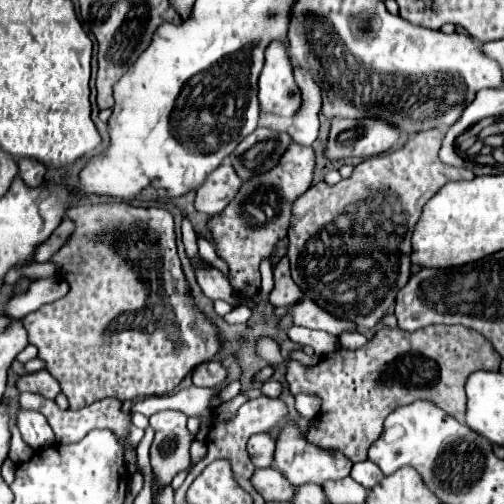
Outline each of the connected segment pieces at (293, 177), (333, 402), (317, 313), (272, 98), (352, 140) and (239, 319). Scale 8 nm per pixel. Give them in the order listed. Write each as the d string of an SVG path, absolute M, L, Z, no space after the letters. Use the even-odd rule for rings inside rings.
M290 143L278 165L266 173L242 181L236 197L222 213L208 221L208 231L214 241L218 259L228 265L228 281L240 299L254 299L260 291L260 263L270 259L276 243L286 237L292 217L292 203L312 185L314 151Z
M430 325L430 327L418 329L414 333L382 327L362 349L350 351L350 349L340 347L334 353L328 353L326 357L322 357L320 363L310 369L298 365L296 361L288 361L286 381L288 381L292 395L306 393L306 395L316 395L322 399L318 425L308 431L308 435L306 435L308 441L312 441L324 449L342 451L352 463L358 463L358 461L368 459L370 445L380 437L382 423L384 423L386 415L390 415L394 409L408 405L412 401L418 401L418 399L426 399L426 401L436 403L440 409L444 409L450 415L456 411L466 411L464 383L466 383L468 375L478 369L498 371L500 361L502 361L502 357L494 351L492 343L468 327Z
M308 297L290 309L276 309L276 311L278 311L278 315L284 315L290 311L294 317L294 325L308 327L308 329L320 329L320 331L326 331L332 335L340 335L344 331L356 331L358 329L358 325L354 325L352 321L342 321L342 319L330 315L328 311L318 307Z
M272 41L266 47L266 63L258 79L258 99L264 113L294 117L300 109L300 89L294 81L286 45Z
M332 119L324 155L328 159L346 157L374 157L396 145L400 133L376 119Z
M238 303L230 313L226 313L226 315L224 315L224 319L226 319L228 323L246 323L250 315L252 315L252 311L250 311L246 305Z

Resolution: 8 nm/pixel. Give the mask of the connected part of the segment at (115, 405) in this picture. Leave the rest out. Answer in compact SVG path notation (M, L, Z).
M22 393L20 395L20 407L22 409L30 409L30 411L40 411L46 419L48 419L48 423L50 423L50 427L54 429L54 433L56 433L56 441L58 443L74 443L74 441L80 441L88 431L92 431L92 429L110 429L120 441L124 441L126 437L128 437L128 427L130 427L130 413L122 413L122 401L118 401L118 399L102 399L102 401L98 401L98 403L92 403L92 405L88 405L88 407L82 407L82 409L78 409L78 411L74 411L74 409L66 409L66 411L62 411L62 409L58 409L58 405L54 403L54 401L50 401L50 399L46 399L46 397L42 397L42 395L36 395L36 393Z

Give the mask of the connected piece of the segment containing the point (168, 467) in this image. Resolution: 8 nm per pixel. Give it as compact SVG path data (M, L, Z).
M160 411L150 417L154 441L150 447L150 463L154 473L154 493L184 469L190 467L190 445L194 441L186 427L186 415L180 411Z

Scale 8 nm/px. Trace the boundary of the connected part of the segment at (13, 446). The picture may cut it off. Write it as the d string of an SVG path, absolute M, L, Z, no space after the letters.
M12 425L10 431L12 431L12 443L10 443L10 459L12 459L12 463L18 465L18 463L30 460L35 451L24 443L16 425Z

